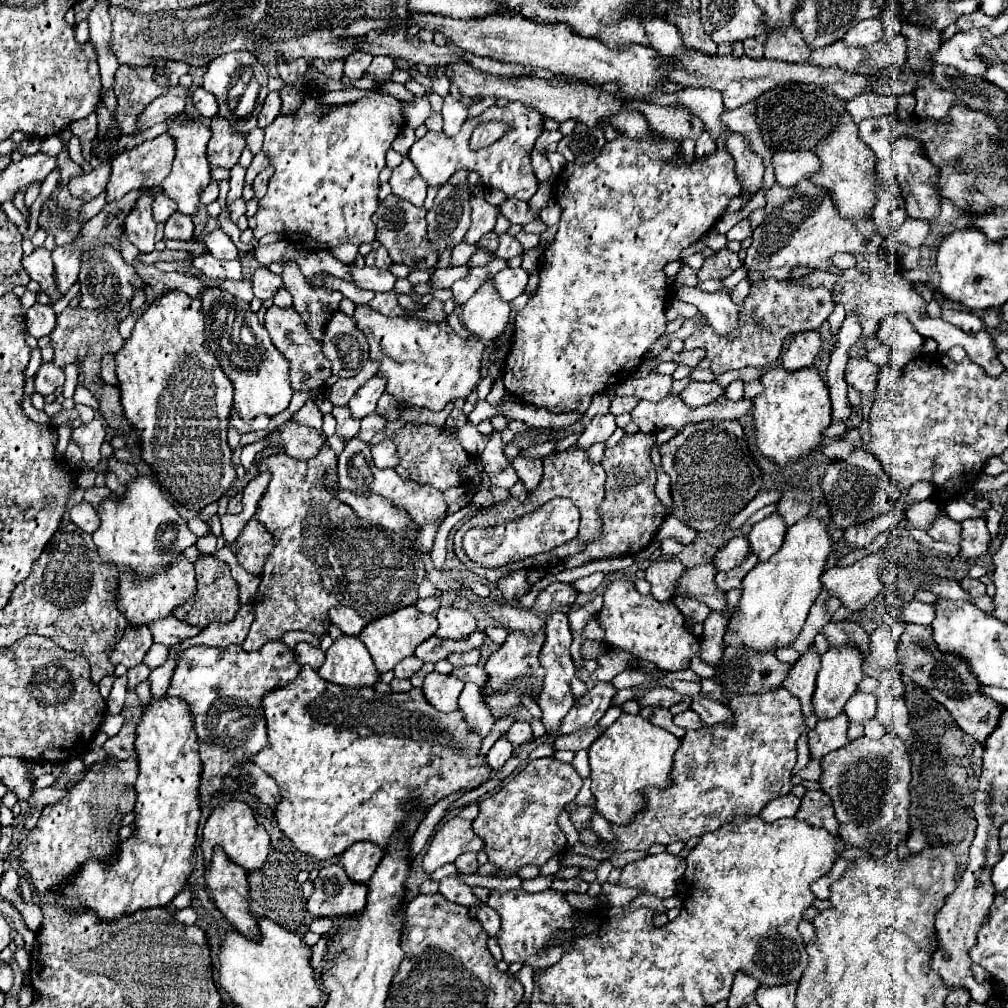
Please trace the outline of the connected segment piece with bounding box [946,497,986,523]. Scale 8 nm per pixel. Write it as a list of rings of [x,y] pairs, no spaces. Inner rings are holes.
[[[964,497],[952,499],[952,501],[946,505],[946,513],[948,513],[954,521],[958,521],[958,523],[962,523],[964,519],[970,519],[970,517],[984,517],[984,519],[986,519],[986,511],[976,509],[974,505],[966,503]]]

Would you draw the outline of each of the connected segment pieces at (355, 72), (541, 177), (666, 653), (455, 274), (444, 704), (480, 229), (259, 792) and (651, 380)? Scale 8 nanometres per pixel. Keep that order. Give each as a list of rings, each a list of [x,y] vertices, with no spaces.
[[[356,51],[352,57],[348,57],[346,61],[344,61],[344,75],[348,77],[348,79],[360,79],[364,73],[366,73],[366,69],[368,69],[368,65],[372,63],[372,55],[370,53],[362,53],[362,51]]]
[[[538,149],[532,151],[532,167],[534,167],[538,181],[546,181],[552,177],[552,167],[550,167],[544,151],[538,151]]]
[[[616,579],[604,591],[604,607],[596,615],[604,627],[604,643],[614,645],[618,651],[628,651],[638,659],[654,663],[662,671],[688,669],[690,659],[698,655],[700,641],[686,629],[684,615],[672,601],[656,601],[652,595],[640,595],[630,579]]]
[[[460,265],[460,267],[448,267],[448,269],[436,269],[430,277],[428,287],[430,289],[448,289],[452,287],[454,281],[464,279],[468,275],[468,265]]]
[[[430,673],[424,679],[424,695],[426,699],[440,709],[442,713],[450,713],[458,709],[458,697],[462,693],[464,683],[454,677],[454,675],[440,675],[440,673]]]
[[[470,197],[470,207],[472,207],[472,225],[464,237],[464,243],[476,245],[482,235],[494,229],[496,217],[498,217],[498,207],[490,205],[484,197]]]
[[[264,775],[262,781],[252,781],[252,789],[250,793],[254,797],[258,797],[268,809],[276,809],[276,805],[280,803],[280,791],[278,791],[278,785],[272,781],[272,777]]]
[[[650,373],[646,379],[637,379],[630,376],[622,382],[615,394],[618,396],[634,396],[646,401],[660,401],[668,395],[672,385],[670,375],[660,375],[660,373]]]

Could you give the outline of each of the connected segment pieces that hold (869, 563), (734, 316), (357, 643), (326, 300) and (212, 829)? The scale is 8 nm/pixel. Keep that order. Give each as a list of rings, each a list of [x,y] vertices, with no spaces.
[[[878,551],[850,567],[834,567],[826,571],[820,577],[822,589],[828,591],[828,595],[838,597],[848,611],[860,611],[884,587],[880,577],[882,557],[886,557],[886,553]]]
[[[678,287],[676,297],[684,303],[692,303],[704,315],[708,325],[716,329],[720,335],[728,335],[736,331],[738,325],[738,305],[730,299],[726,289],[716,293],[704,293],[696,287]]]
[[[340,637],[326,651],[326,661],[318,675],[342,687],[374,687],[378,673],[374,661],[358,637]]]
[[[292,261],[282,263],[282,281],[284,289],[288,289],[294,297],[294,309],[300,313],[304,325],[308,327],[310,335],[320,343],[324,335],[324,327],[330,317],[340,311],[340,301],[344,295],[332,289],[318,289],[306,283],[306,277],[300,273],[298,265]]]
[[[222,799],[204,825],[204,835],[202,835],[200,847],[204,853],[206,865],[210,865],[210,861],[212,861],[214,847],[222,847],[230,861],[234,861],[236,865],[240,865],[242,869],[246,869],[250,873],[264,865],[266,855],[268,855],[268,845],[270,845],[270,837],[268,837],[266,829],[256,823],[252,809],[242,801],[224,801]]]

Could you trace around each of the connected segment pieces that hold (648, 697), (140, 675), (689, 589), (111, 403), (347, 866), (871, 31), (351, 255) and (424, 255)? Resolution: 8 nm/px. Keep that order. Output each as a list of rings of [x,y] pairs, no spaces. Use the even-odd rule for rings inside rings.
[[[656,687],[652,691],[646,691],[638,703],[640,705],[660,705],[660,707],[670,709],[672,705],[676,705],[680,701],[682,701],[682,695],[678,695],[676,691],[672,691],[668,687]]]
[[[136,665],[136,667],[132,667],[132,669],[128,669],[128,691],[132,691],[132,689],[136,689],[138,687],[138,683],[142,683],[142,681],[146,681],[148,679],[148,675],[150,675],[150,669],[146,667],[146,665]]]
[[[702,563],[702,565],[696,565],[694,569],[686,569],[678,581],[676,593],[694,597],[694,599],[706,603],[710,609],[724,611],[728,607],[726,593],[718,589],[718,585],[714,581],[716,573],[718,571],[712,563]]]
[[[68,307],[64,313],[58,315],[58,325],[50,333],[52,337],[52,347],[54,347],[54,363],[58,367],[64,367],[68,363],[82,365],[78,373],[78,385],[84,385],[90,389],[98,401],[100,401],[100,413],[104,415],[106,423],[112,429],[122,429],[122,431],[132,431],[128,425],[122,409],[120,409],[120,389],[112,385],[102,385],[100,371],[103,355],[106,353],[116,353],[120,347],[124,347],[124,339],[120,337],[116,329],[116,313],[114,311],[86,311],[80,307]]]
[[[362,841],[362,843],[350,845],[350,849],[346,849],[342,853],[342,865],[344,865],[344,871],[350,877],[350,881],[368,885],[374,871],[378,869],[382,857],[384,857],[384,849],[368,843],[368,841]]]
[[[866,19],[860,21],[858,25],[854,25],[846,35],[844,35],[844,43],[848,47],[870,47],[878,41],[882,41],[884,37],[884,25],[880,19]]]
[[[340,245],[340,249],[334,249],[332,255],[334,255],[336,259],[340,259],[342,263],[350,265],[350,263],[356,259],[356,255],[358,255],[358,247],[356,247],[356,245]]]
[[[388,195],[380,205],[378,211],[372,215],[372,221],[376,221],[376,239],[388,249],[390,259],[394,263],[404,263],[410,269],[426,269],[434,271],[438,261],[436,253],[432,253],[432,247],[426,239],[426,209],[416,207],[406,199],[400,199],[396,195]]]

